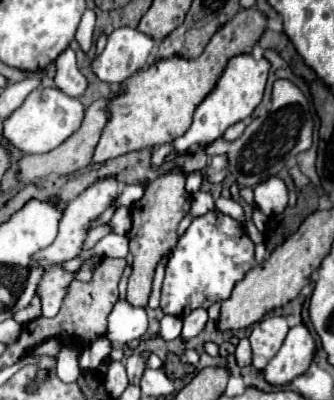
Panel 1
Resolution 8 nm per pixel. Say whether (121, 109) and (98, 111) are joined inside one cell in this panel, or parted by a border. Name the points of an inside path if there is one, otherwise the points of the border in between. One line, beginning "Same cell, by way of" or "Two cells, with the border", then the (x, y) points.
Two cells, with the border (93, 164), (93, 156), (100, 137), (104, 127), (106, 127), (111, 119), (110, 105), (112, 99), (121, 95), (120, 90)

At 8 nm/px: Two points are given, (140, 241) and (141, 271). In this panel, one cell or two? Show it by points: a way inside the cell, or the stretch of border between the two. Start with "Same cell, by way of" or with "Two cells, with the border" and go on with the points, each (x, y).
Same cell, by way of (148, 257)

